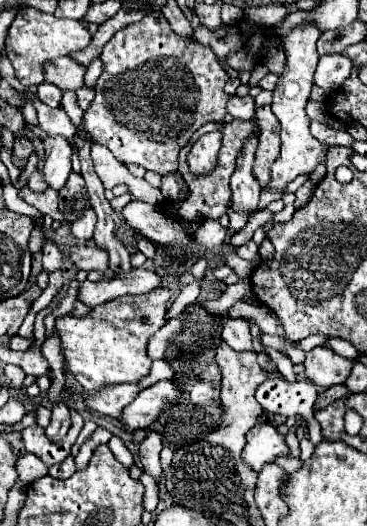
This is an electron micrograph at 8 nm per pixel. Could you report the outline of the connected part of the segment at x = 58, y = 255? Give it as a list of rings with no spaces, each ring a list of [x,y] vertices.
[[[42,232],[42,238],[44,238],[44,248],[42,248],[42,266],[44,266],[44,270],[46,272],[54,272],[54,270],[58,270],[58,268],[62,268],[62,264],[64,264],[64,254],[62,254],[62,250],[50,240],[50,238],[46,238],[46,234]]]

